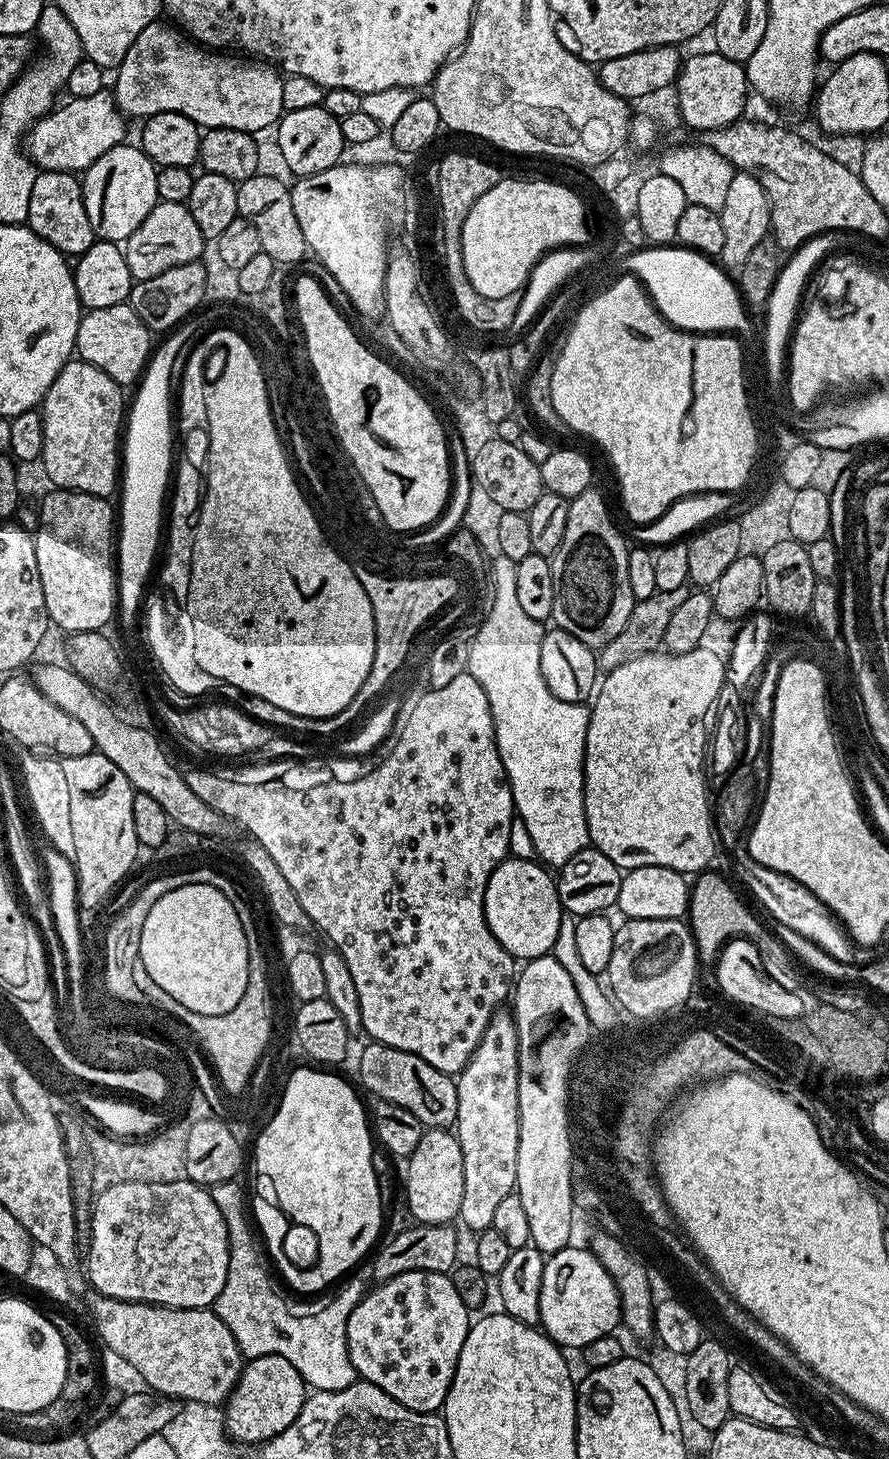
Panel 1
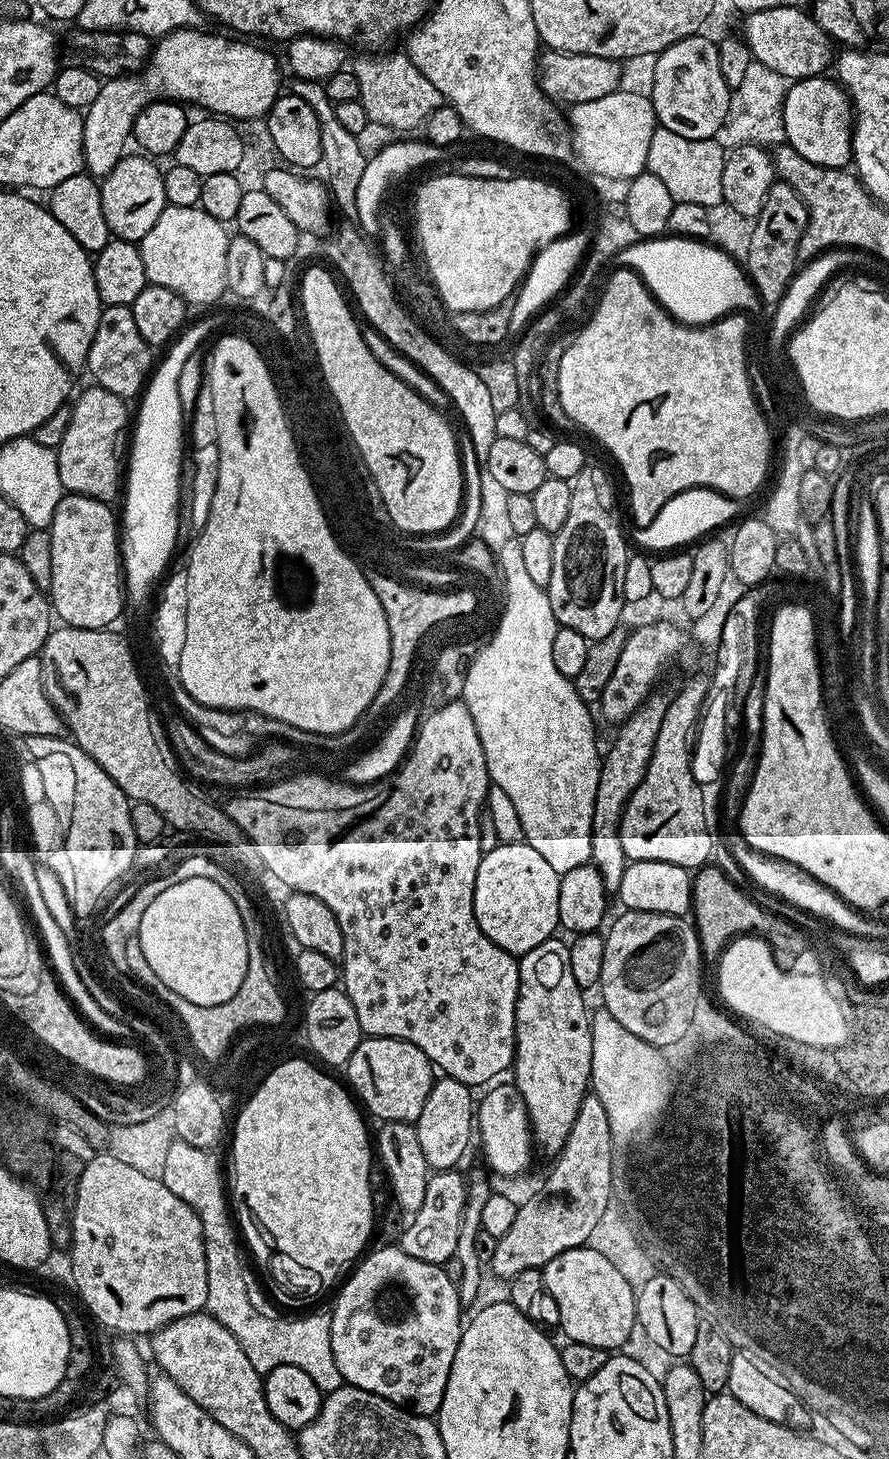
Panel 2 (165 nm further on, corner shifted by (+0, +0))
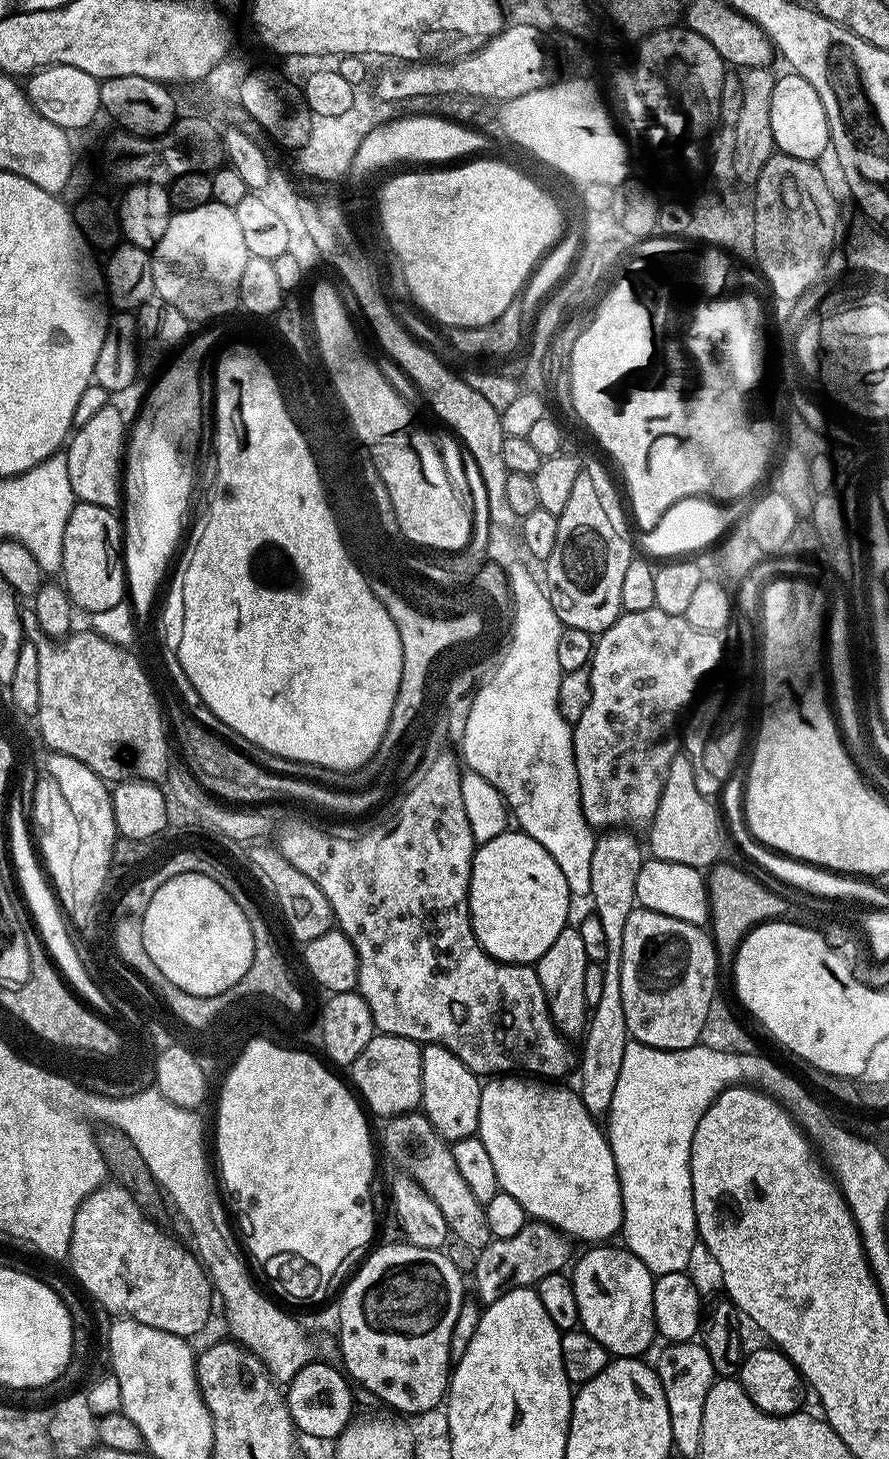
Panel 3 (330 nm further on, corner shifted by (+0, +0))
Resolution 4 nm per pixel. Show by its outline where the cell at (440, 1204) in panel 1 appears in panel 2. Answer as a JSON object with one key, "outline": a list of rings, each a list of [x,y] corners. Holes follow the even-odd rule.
{"outline":[[[441,1075],[433,1079],[432,1089],[426,1098],[426,1106],[422,1106],[422,1114],[418,1114],[415,1120],[416,1133],[418,1134],[418,1143],[422,1145],[422,1154],[426,1157],[429,1169],[446,1172],[457,1167],[456,1164],[468,1152],[468,1143],[474,1140],[474,1096],[472,1100],[473,1089],[467,1084],[458,1082],[454,1078]]]}

